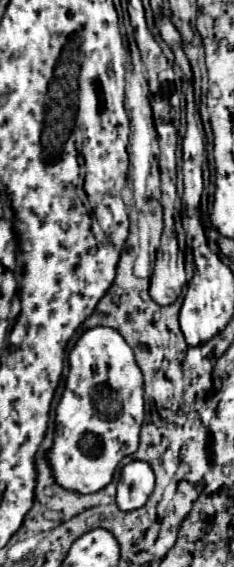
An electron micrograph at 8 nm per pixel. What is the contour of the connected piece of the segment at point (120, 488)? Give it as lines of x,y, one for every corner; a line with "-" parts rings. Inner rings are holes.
133,460
123,466
119,484
117,484
117,506
125,512
145,506
155,486
155,474
151,466
143,460

